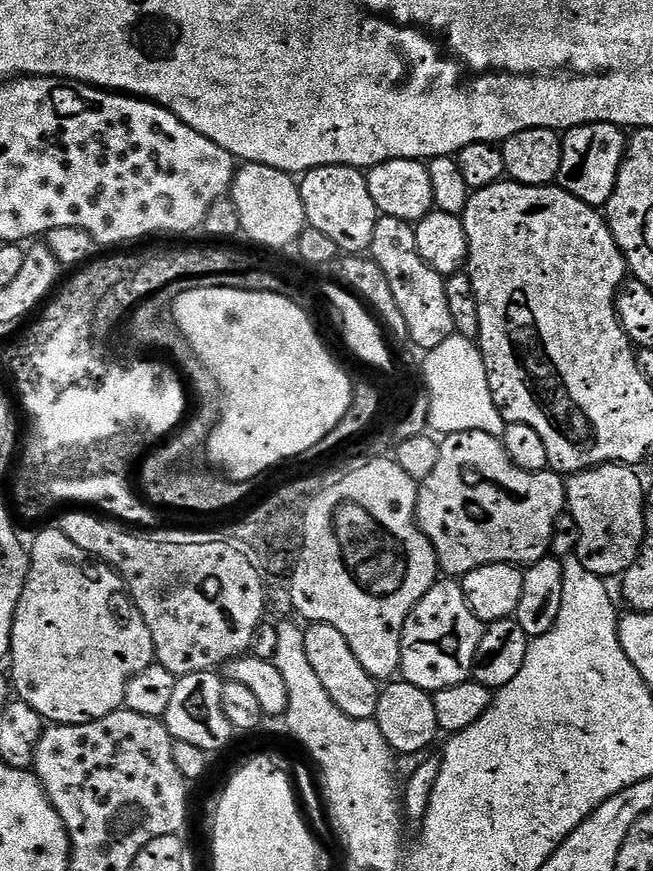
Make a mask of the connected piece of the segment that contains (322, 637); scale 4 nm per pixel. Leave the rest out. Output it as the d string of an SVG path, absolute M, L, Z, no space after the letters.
M312 624L304 632L306 638L306 658L310 658L310 666L314 669L314 674L318 674L322 682L322 690L330 694L330 702L355 720L370 720L375 717L378 710L378 698L380 697L381 685L371 676L366 674L362 667L362 662L354 658L354 650L350 650L350 642L334 630L334 626L325 624Z

